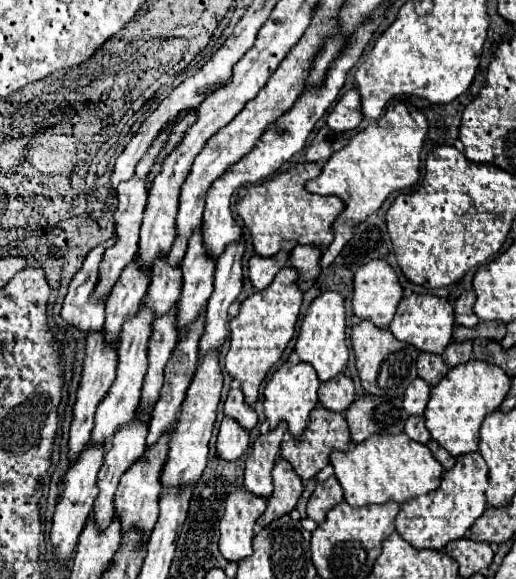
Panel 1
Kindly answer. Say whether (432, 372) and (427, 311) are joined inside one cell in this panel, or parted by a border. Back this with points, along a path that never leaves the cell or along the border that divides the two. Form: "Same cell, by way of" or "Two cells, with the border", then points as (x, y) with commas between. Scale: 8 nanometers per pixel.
Two cells, with the border (418, 351), (442, 355)

